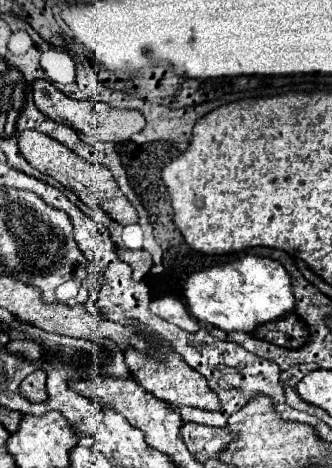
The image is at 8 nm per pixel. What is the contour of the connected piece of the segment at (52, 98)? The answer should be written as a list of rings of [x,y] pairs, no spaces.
[[[36,80],[32,84],[32,94],[34,94],[34,104],[42,114],[46,114],[50,120],[56,120],[60,124],[74,128],[76,134],[88,144],[126,142],[126,140],[130,140],[132,134],[142,132],[142,128],[144,128],[144,116],[138,110],[112,108],[112,106],[96,102],[96,100],[72,100],[66,94],[62,94],[56,86],[52,86],[48,80]]]

